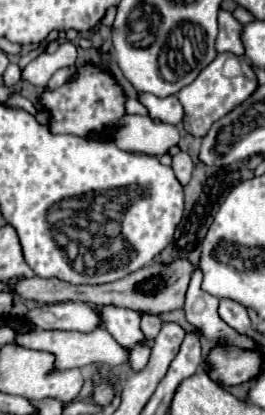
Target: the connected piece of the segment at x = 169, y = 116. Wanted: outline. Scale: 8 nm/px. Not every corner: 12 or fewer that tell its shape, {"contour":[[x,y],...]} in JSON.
{"contour":[[139,93],[151,119],[177,125],[183,107],[175,95],[159,99]]}

